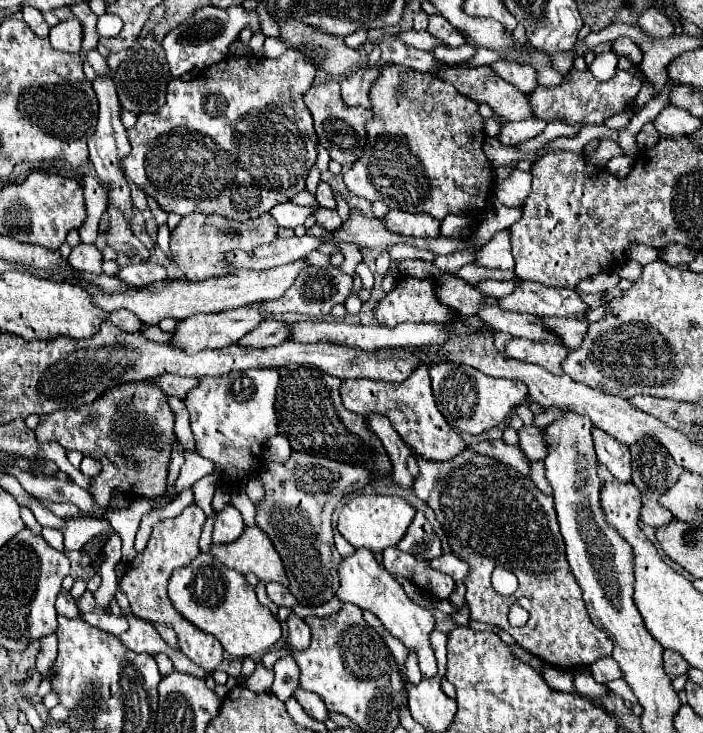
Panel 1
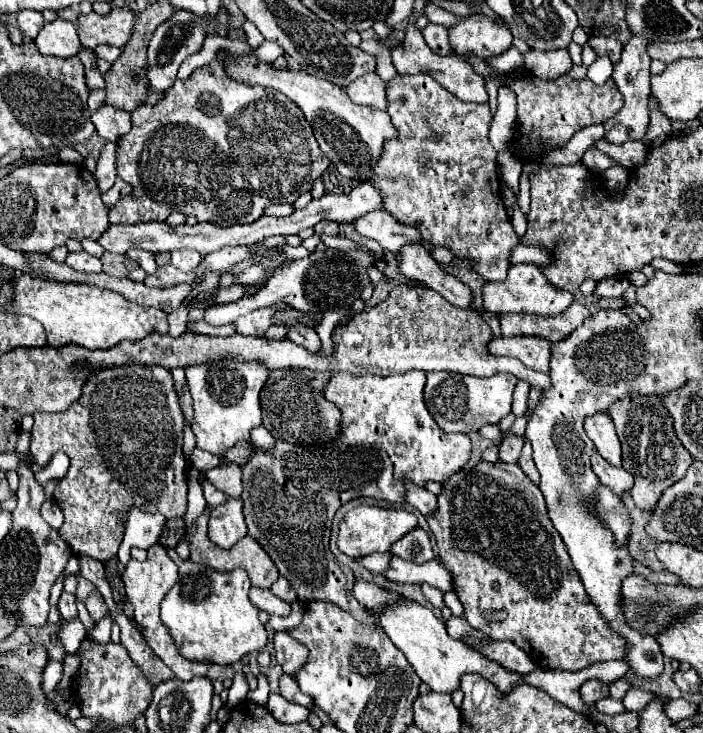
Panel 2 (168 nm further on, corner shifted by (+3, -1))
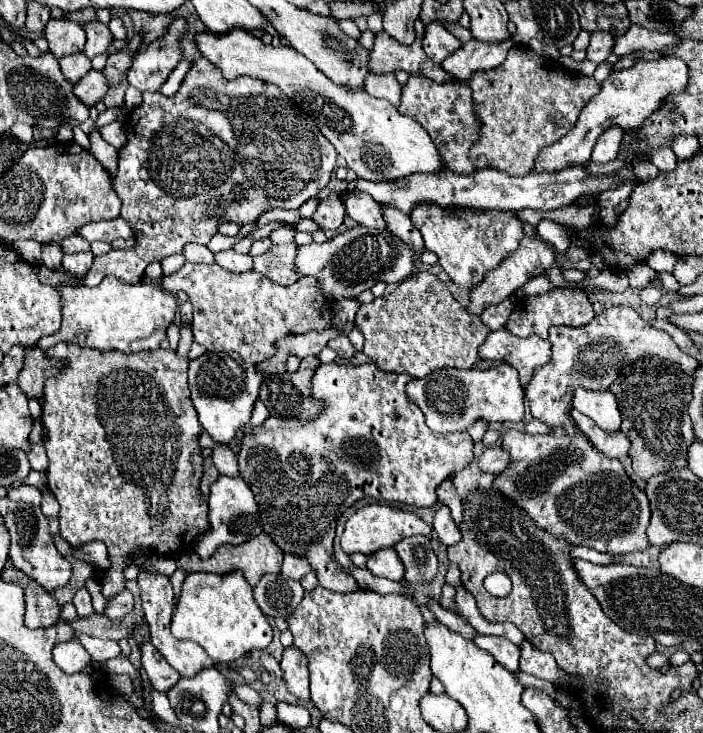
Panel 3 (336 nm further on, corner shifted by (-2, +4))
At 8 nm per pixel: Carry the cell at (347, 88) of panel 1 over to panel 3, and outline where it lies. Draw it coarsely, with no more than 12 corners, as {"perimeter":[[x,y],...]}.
{"perimeter":[[367,74],[363,90],[399,106],[401,84],[395,74]]}

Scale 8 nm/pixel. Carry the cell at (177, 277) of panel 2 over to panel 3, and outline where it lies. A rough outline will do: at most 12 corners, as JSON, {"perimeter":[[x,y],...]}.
{"perimeter":[[183,264],[193,338],[259,364],[287,334],[331,328],[315,278]]}

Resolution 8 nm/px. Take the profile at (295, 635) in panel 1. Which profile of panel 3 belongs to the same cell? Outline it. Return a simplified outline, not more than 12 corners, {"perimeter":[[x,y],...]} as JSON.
{"perimeter":[[283,650],[281,668],[291,694],[309,700],[307,658]]}

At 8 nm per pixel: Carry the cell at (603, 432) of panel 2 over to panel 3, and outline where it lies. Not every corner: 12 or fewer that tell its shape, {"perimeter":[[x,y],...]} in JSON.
{"perimeter":[[575,390],[573,406],[607,434],[621,426],[611,392]]}

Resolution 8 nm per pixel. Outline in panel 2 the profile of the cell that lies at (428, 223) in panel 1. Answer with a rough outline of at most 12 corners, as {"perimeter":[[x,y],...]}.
{"perimeter":[[388,211],[354,219],[360,235],[398,253],[420,241],[414,227],[400,223]]}

